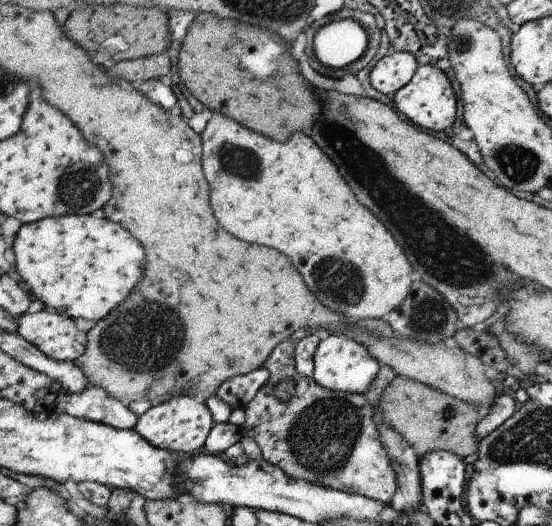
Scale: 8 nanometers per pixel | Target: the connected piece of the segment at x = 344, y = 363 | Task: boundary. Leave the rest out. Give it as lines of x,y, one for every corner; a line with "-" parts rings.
344,334
330,335
329,338
320,341
314,360
313,379
319,386
326,387
330,391
367,395
371,393
381,370
379,360
375,359
362,343

